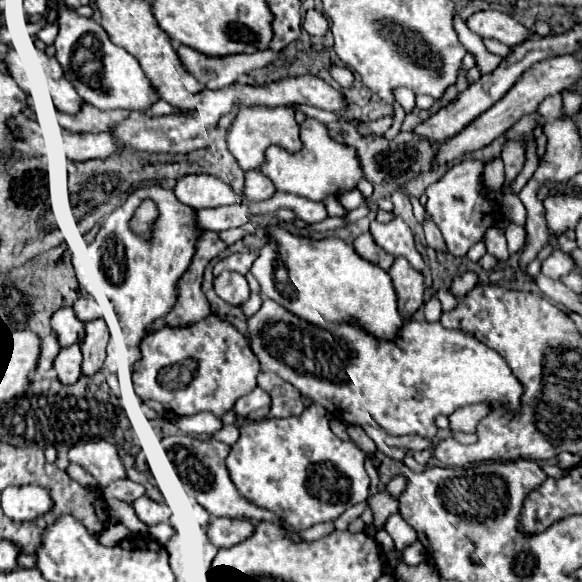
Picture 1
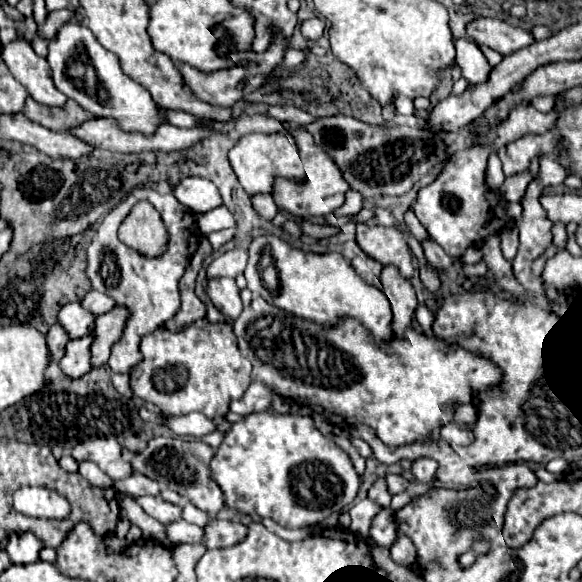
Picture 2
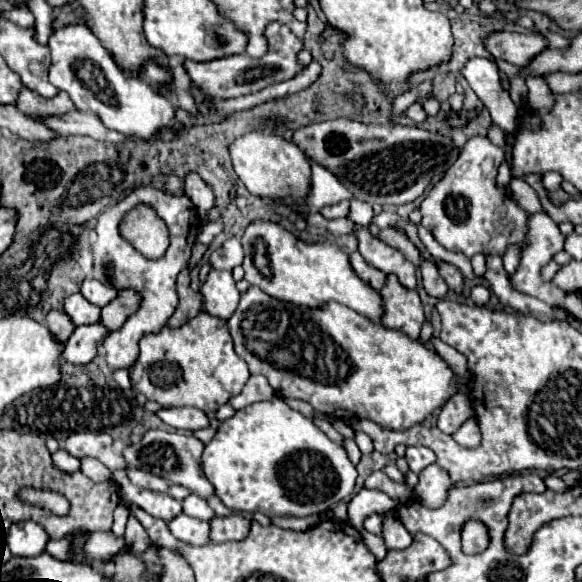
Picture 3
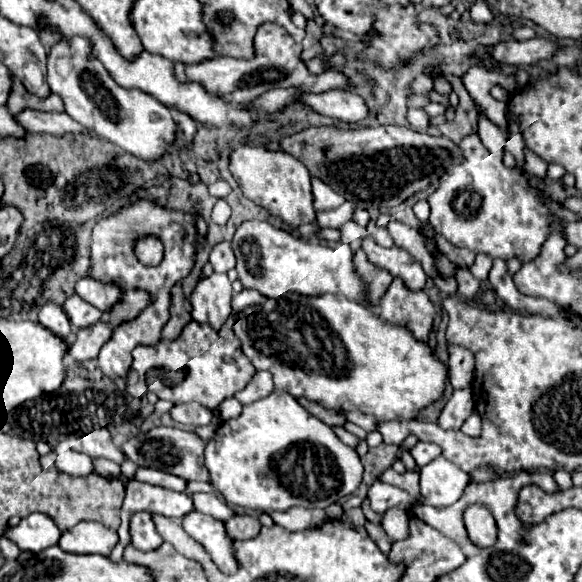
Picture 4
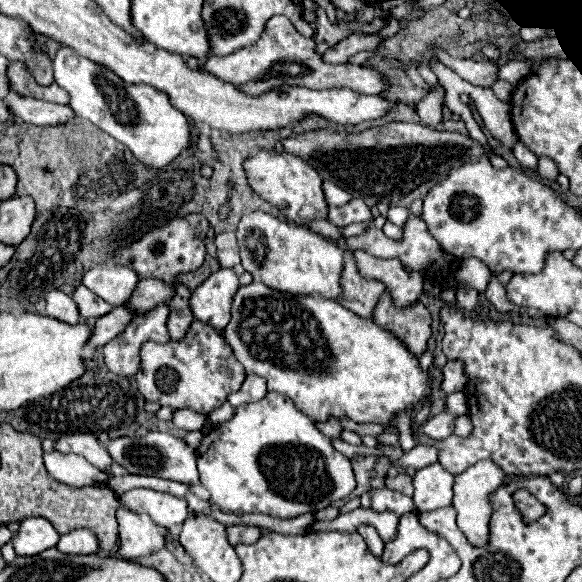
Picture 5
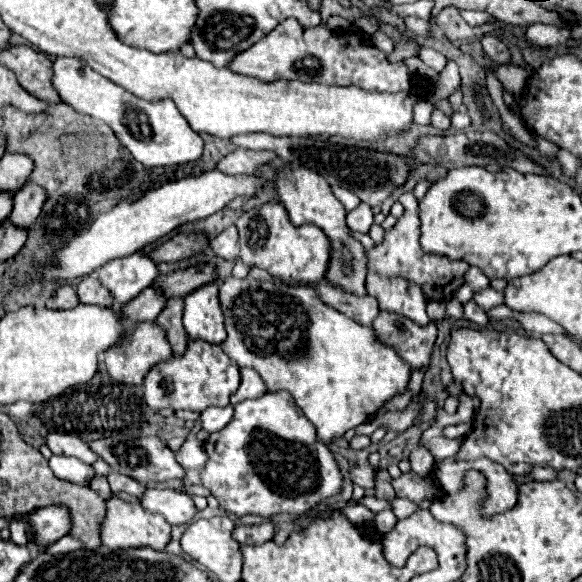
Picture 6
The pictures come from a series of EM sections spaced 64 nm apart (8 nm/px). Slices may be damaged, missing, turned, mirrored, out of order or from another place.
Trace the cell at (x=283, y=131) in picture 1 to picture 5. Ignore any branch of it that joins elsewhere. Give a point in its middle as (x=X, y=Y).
(x=287, y=181)

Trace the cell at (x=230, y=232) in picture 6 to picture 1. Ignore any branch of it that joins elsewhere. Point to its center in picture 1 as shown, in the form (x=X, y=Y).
(x=243, y=262)

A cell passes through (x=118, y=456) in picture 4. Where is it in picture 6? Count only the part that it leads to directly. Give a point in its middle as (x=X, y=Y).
(x=62, y=444)

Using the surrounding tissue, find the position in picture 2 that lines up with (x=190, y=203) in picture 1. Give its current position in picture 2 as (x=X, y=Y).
(x=182, y=204)

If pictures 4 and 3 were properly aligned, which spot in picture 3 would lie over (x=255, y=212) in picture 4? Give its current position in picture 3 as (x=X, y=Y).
(x=261, y=207)

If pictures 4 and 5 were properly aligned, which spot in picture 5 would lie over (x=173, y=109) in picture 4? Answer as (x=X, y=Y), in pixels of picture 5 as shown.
(x=179, y=104)

